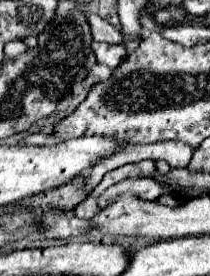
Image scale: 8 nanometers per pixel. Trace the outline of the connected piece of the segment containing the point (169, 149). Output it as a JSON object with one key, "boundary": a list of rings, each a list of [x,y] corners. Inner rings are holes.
{"boundary":[[[156,142],[156,144],[138,144],[138,146],[126,146],[124,150],[118,150],[116,154],[108,156],[102,164],[96,164],[88,178],[88,188],[96,188],[102,180],[102,176],[118,166],[124,166],[128,162],[140,162],[140,160],[166,160],[172,168],[184,168],[192,160],[194,150],[184,142]]]}

